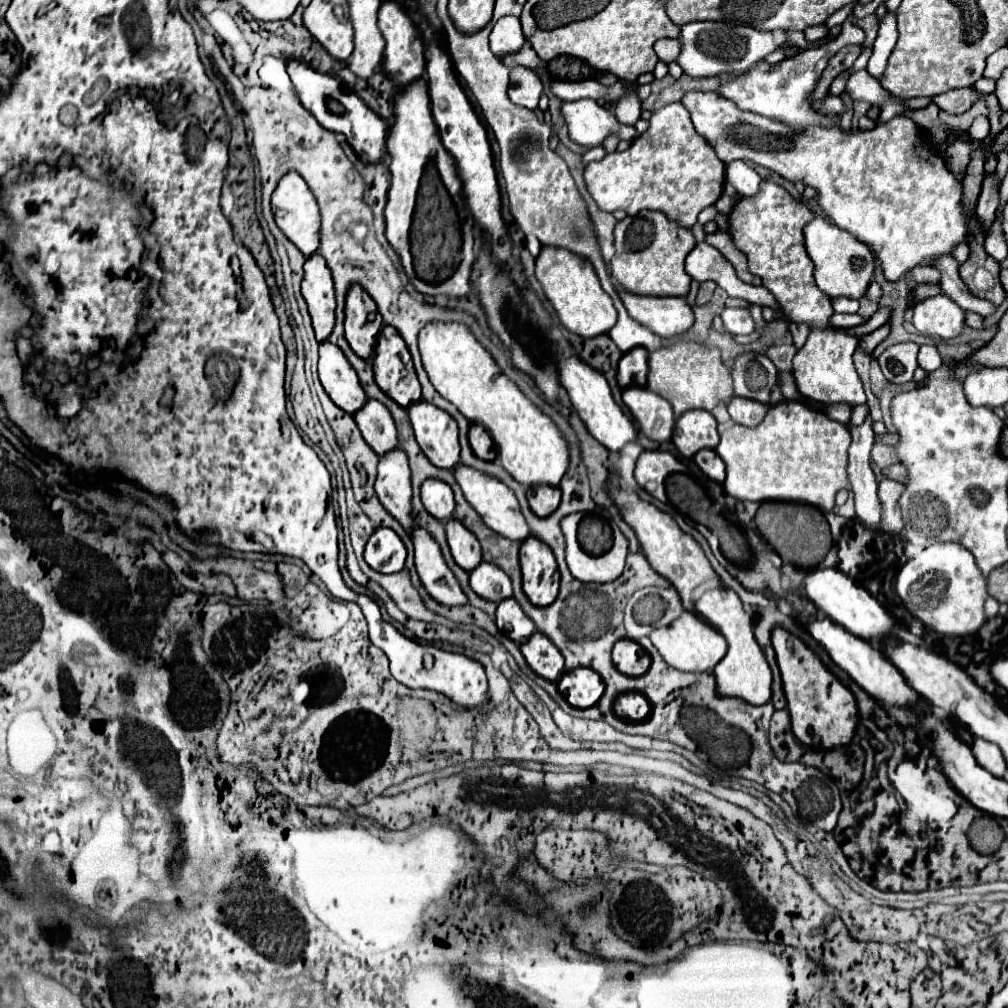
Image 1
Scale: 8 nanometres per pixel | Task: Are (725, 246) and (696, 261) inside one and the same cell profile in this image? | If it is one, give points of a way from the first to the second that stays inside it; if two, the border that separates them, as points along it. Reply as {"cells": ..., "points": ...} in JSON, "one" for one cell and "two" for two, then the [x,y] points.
{"cells":"two","points":[[706,240],[706,243],[716,247],[732,263],[737,276],[744,283],[755,285],[755,287],[763,286]]}

